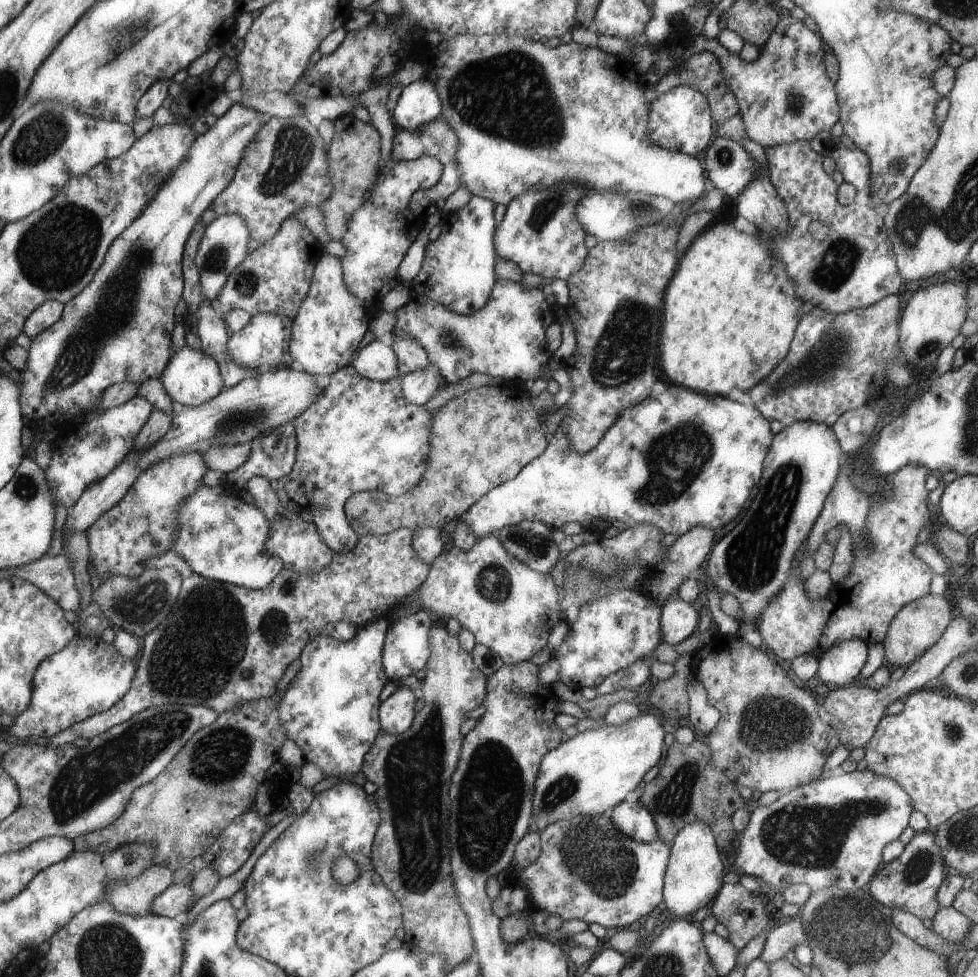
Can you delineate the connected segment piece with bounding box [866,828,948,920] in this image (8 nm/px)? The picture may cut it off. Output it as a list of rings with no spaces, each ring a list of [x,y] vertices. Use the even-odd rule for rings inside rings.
[[[928,828],[914,833],[896,860],[880,866],[877,876],[866,886],[871,892],[871,900],[884,903],[891,909],[910,911],[922,920],[933,919],[936,916],[942,907],[937,901],[937,890],[948,877],[948,870],[935,832],[936,828]]]

